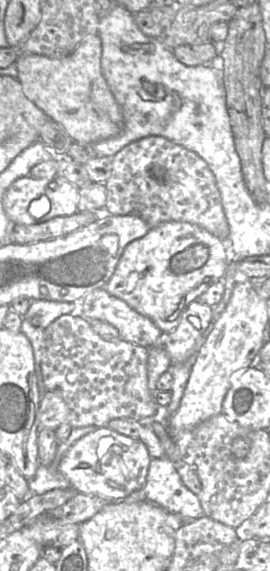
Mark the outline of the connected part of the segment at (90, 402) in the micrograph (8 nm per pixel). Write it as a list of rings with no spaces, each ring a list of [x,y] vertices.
[[[68,314],[44,328],[39,369],[45,390],[61,392],[69,408],[67,423],[72,428],[91,425],[102,427],[115,418],[155,419],[161,414],[161,409],[165,408],[156,404],[154,394],[148,387],[148,357],[148,348],[122,339],[117,342],[106,341],[93,330],[89,320],[79,314]]]

